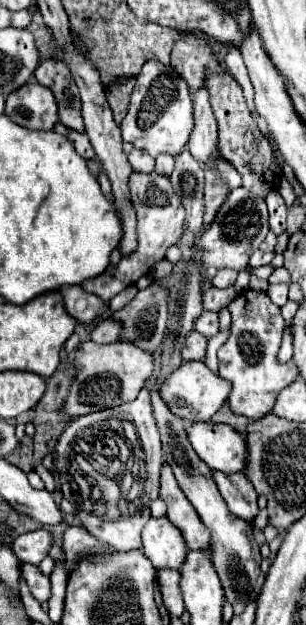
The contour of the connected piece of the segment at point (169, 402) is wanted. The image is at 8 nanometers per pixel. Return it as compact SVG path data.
M183 361L179 367L175 367L163 379L163 383L159 387L161 399L171 409L171 413L181 417L187 423L209 421L221 409L221 405L227 401L229 391L231 391L229 381L223 381L221 377L217 377L217 373L213 373L203 361Z

